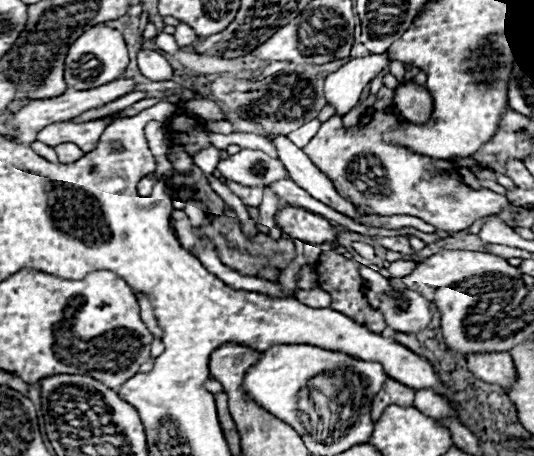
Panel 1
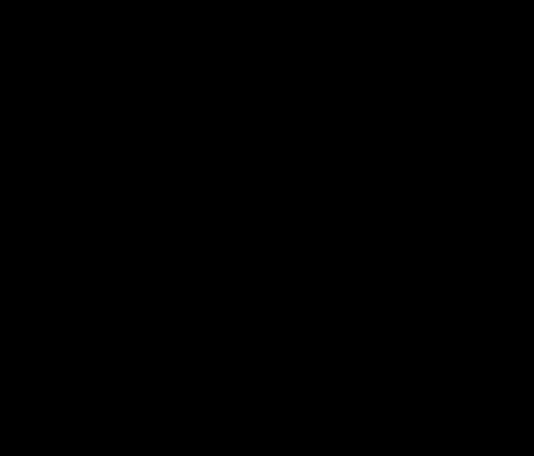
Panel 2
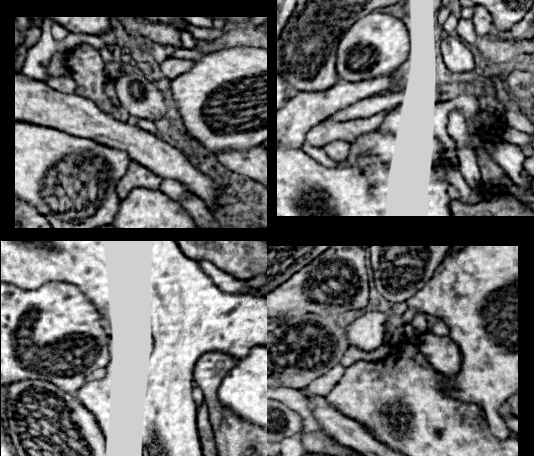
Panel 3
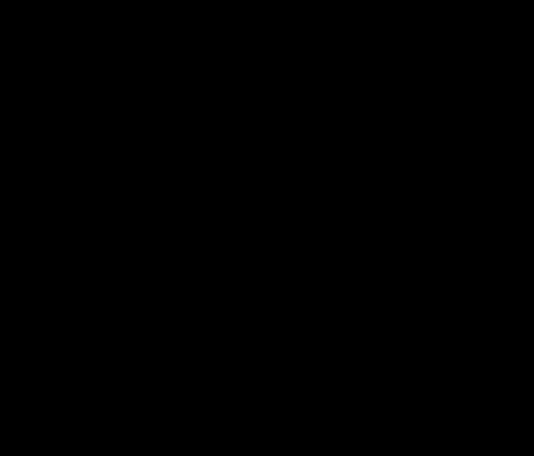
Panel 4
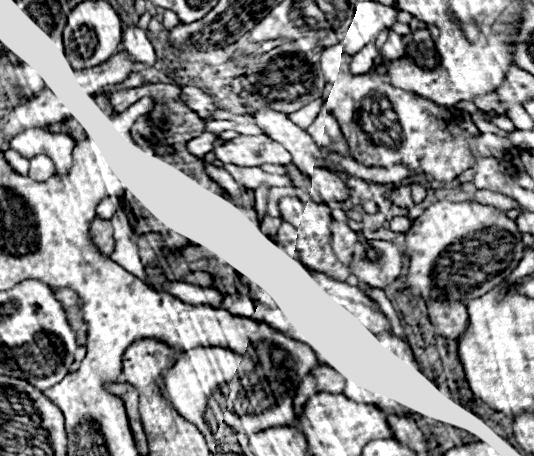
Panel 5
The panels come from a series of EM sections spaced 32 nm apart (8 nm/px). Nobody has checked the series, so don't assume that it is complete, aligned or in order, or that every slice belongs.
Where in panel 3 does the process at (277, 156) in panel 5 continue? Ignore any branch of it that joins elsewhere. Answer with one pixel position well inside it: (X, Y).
(268, 420)

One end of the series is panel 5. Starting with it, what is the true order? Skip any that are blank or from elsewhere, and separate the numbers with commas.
5, 1, 3

